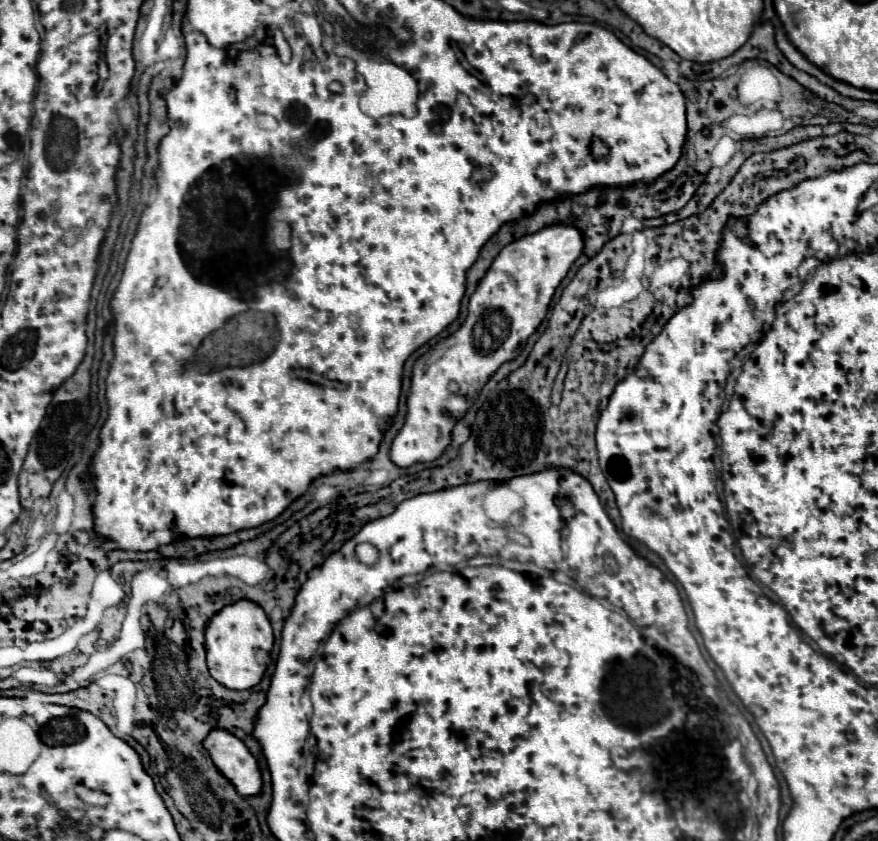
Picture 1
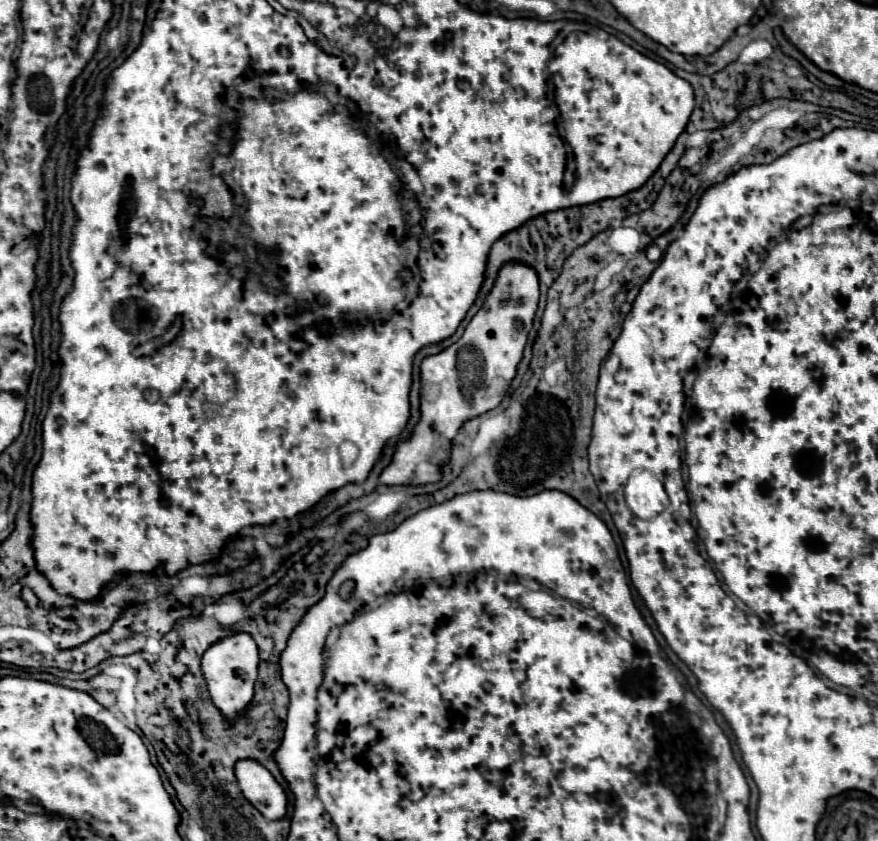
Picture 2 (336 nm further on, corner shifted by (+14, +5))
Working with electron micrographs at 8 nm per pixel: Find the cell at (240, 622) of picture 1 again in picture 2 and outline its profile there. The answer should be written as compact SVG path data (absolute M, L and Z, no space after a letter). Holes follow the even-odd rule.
M240 632L210 646L202 656L202 674L208 684L210 698L220 714L228 720L236 720L238 716L242 716L254 698L254 684L258 678L258 648L252 636Z

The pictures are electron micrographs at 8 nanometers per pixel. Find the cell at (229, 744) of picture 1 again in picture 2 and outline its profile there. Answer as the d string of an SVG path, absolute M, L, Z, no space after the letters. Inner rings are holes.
M242 760L236 766L236 778L244 796L268 820L282 820L288 810L288 796L278 780L258 762Z

